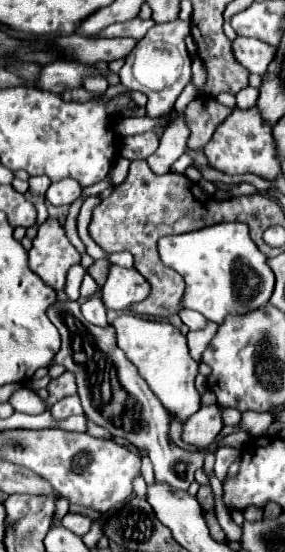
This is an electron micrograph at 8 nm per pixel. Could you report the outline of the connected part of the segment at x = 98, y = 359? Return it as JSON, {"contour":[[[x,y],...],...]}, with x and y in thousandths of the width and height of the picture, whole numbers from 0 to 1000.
{"contour":[[[207,540],[165,558],[165,576],[200,591],[214,605],[214,634],[193,645],[193,659],[214,659],[235,670],[263,674],[270,714],[305,757],[382,779],[396,790],[453,793],[453,801],[467,801],[474,808],[509,808],[544,848],[544,870],[614,888],[656,888],[677,873],[684,851],[712,844],[719,822],[656,819],[600,804],[586,790],[593,757],[579,750],[579,739],[523,707],[516,692],[481,678],[481,667],[453,656],[432,634],[418,634],[396,591],[326,591],[291,576],[277,547]]]}

